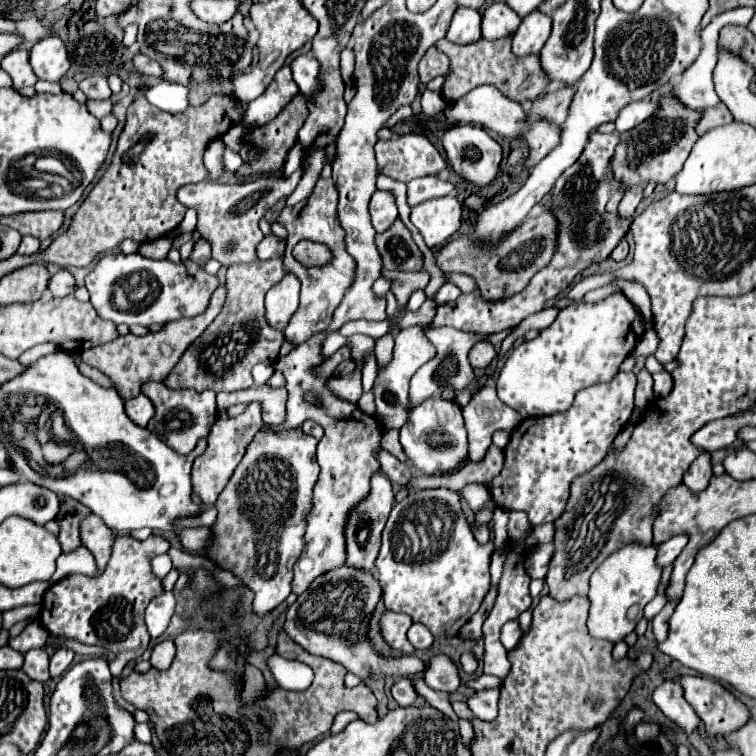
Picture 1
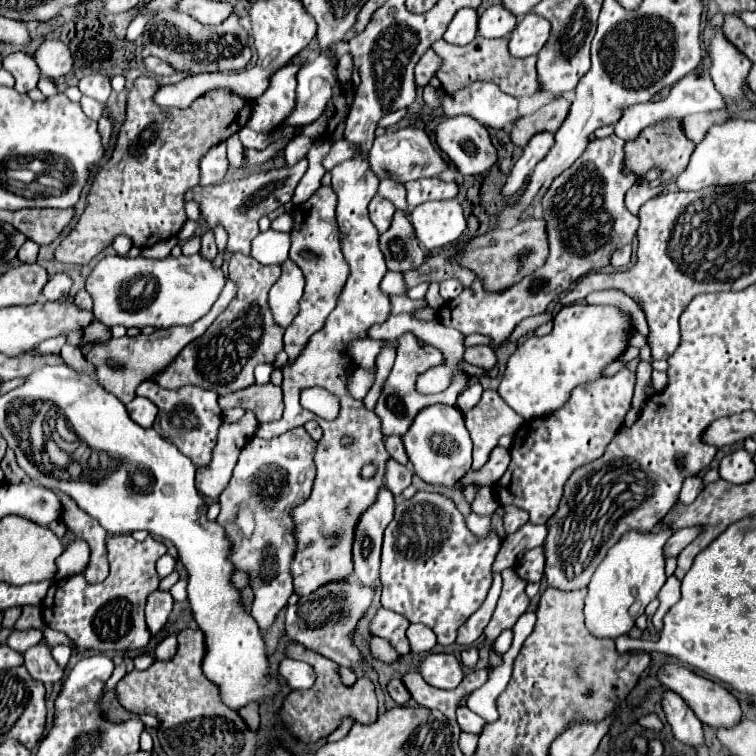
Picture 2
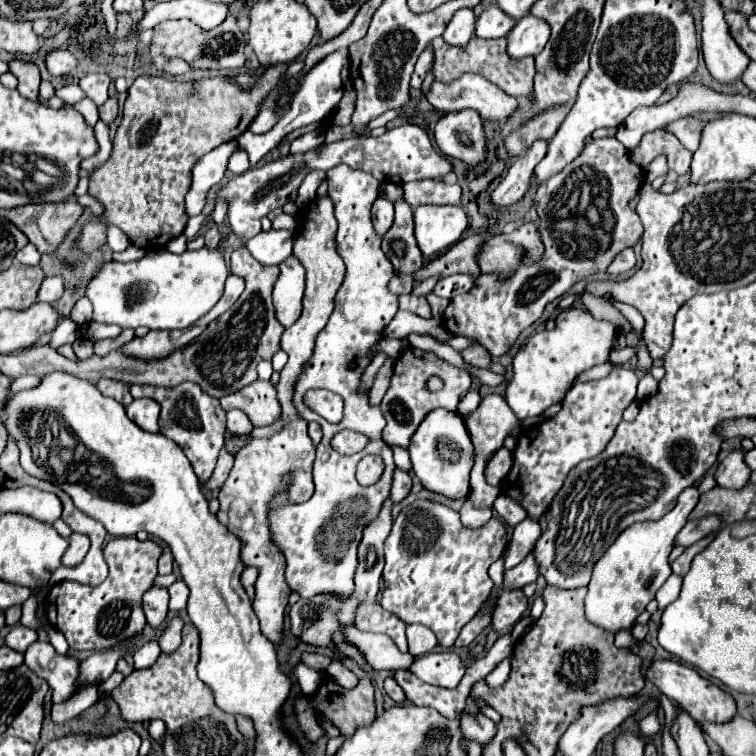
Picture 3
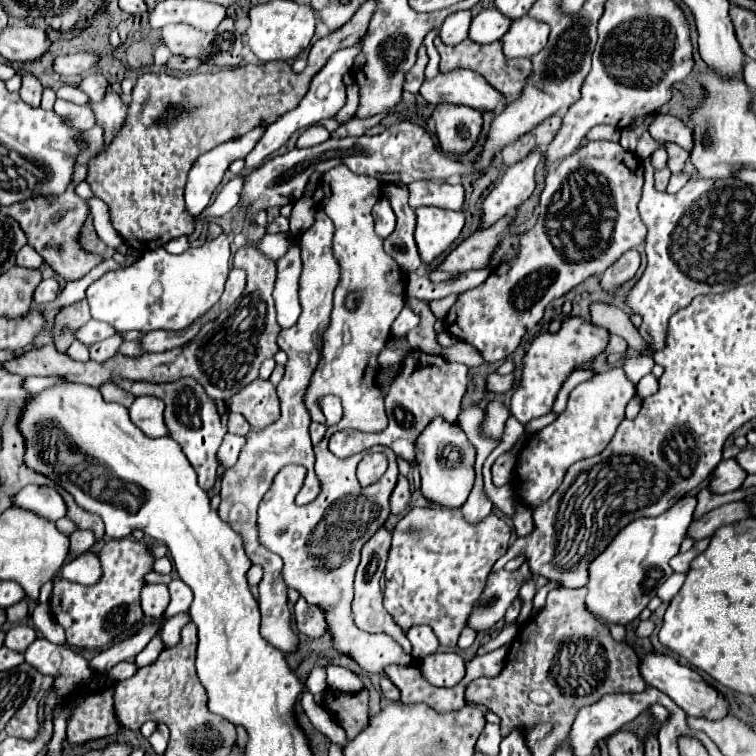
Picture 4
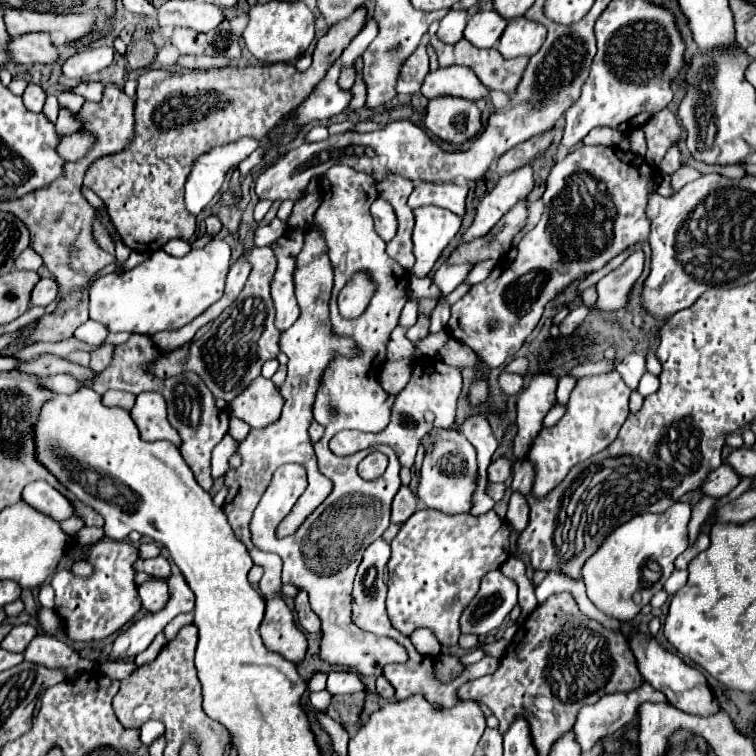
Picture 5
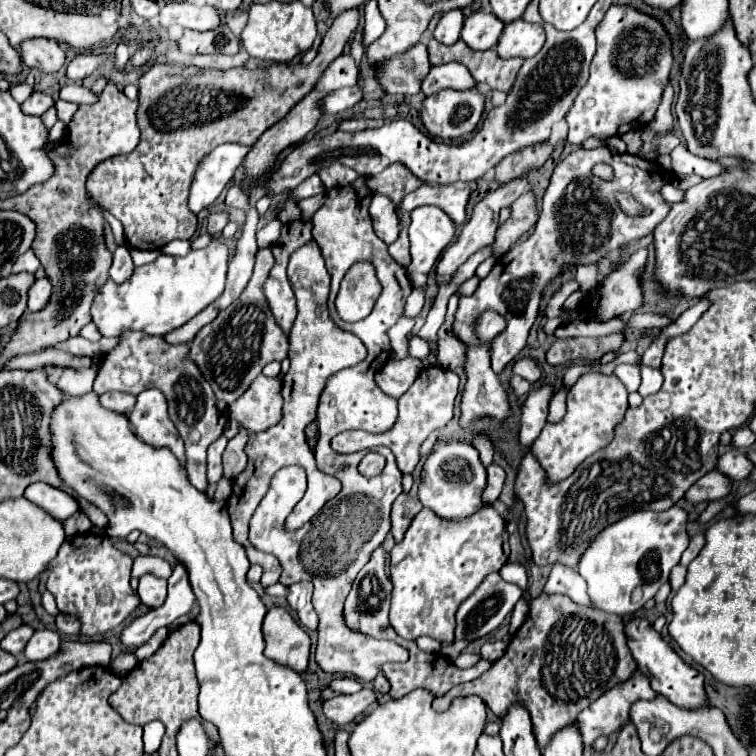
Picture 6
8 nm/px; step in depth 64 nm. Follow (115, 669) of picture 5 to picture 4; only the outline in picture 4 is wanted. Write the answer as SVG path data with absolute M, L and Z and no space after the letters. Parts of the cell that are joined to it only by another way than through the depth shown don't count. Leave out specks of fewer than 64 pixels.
M122 661L107 672L106 676L118 681L122 681L132 677L137 670L138 668L136 667L135 663Z

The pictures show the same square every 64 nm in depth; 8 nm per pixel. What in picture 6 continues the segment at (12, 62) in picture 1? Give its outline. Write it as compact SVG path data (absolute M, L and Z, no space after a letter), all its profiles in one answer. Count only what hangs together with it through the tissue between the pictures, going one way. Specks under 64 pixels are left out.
M34 92L24 104L22 104L22 112L28 116L42 116L48 108L54 106L54 98L42 94L42 92Z

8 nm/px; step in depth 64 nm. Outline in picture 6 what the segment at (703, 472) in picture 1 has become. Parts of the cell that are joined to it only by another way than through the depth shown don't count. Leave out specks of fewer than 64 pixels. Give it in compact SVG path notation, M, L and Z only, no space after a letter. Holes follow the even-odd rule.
M672 506L664 512L632 512L616 524L604 528L604 532L592 540L584 556L580 556L580 564L576 566L578 574L588 582L588 596L592 604L618 616L632 616L638 608L642 608L670 578L670 570L680 562L682 552L688 548L690 538L686 534L686 520L686 512ZM638 584L644 588L644 598L634 604L630 594Z

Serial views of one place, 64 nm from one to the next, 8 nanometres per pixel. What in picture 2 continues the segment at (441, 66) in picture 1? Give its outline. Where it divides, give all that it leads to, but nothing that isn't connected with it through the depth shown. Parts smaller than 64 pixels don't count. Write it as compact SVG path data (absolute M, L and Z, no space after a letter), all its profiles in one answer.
M428 48L424 52L424 56L420 58L420 62L416 64L416 70L414 70L416 86L426 86L430 82L430 78L436 76L438 66L440 66L440 58L436 56L436 52L432 48Z

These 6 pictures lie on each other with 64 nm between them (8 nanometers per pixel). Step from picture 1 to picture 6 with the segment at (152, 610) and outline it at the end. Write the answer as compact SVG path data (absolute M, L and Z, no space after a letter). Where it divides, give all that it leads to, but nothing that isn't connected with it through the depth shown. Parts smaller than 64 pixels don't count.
M144 574L140 578L138 596L148 608L160 608L160 604L164 604L166 600L166 580L156 578L152 574Z

